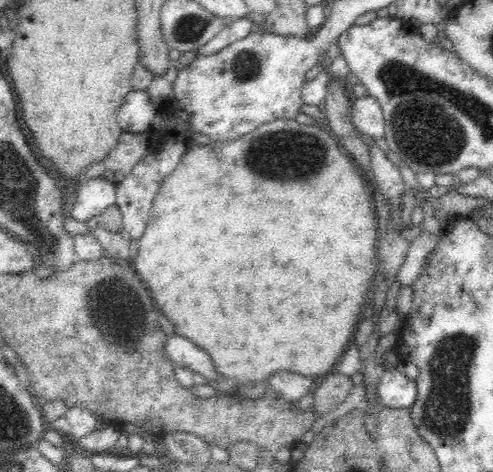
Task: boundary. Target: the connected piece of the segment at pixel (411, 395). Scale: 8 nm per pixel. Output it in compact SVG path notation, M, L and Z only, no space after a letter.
M400 367L382 372L379 382L377 392L384 407L410 409L414 404L418 389L415 382L409 380Z

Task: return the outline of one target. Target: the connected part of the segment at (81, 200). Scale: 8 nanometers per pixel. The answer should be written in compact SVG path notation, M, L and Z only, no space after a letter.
M102 176L84 178L78 187L77 199L70 216L85 223L93 216L99 216L103 210L115 204L117 184Z

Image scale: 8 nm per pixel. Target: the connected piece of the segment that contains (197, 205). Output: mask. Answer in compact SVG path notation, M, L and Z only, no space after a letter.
M278 119L261 124L248 135L234 140L210 139L208 144L203 146L192 144L181 156L177 167L164 178L157 195L154 196L148 224L144 234L138 239L136 258L130 261L129 266L140 275L156 307L172 320L172 324L176 326L176 334L192 340L193 344L206 351L211 356L219 375L230 384L266 385L270 376L274 376L276 372L294 372L302 376L320 377L336 371L341 354L353 339L356 322L359 322L362 310L370 300L371 282L378 261L379 238L373 194L350 156L328 132L329 129L319 124L300 124L296 119Z

